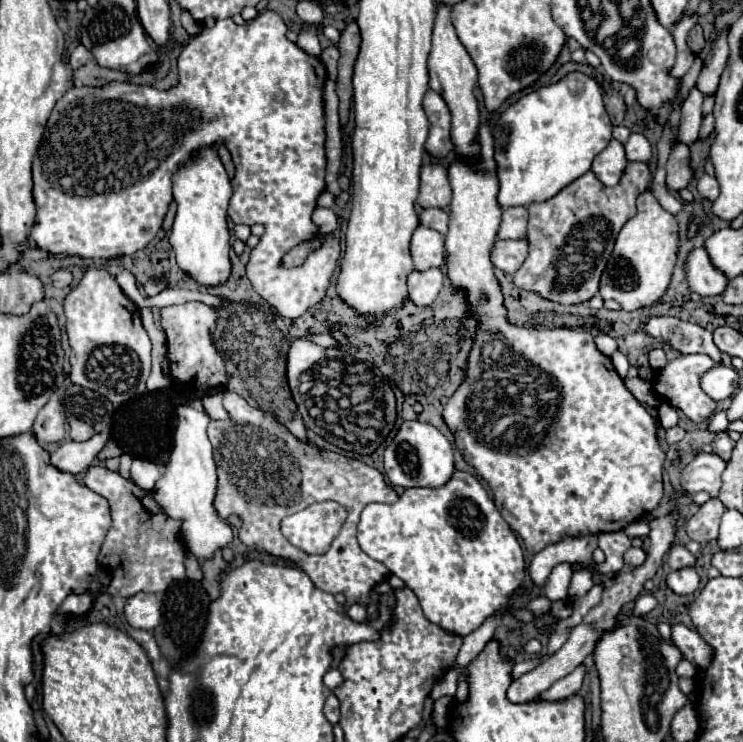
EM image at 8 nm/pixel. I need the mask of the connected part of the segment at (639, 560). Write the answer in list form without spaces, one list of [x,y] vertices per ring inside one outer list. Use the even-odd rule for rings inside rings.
[[[630,548],[630,550],[624,554],[624,562],[626,562],[628,566],[632,566],[632,568],[638,568],[638,566],[642,566],[642,564],[646,562],[646,554],[644,554],[642,548]]]

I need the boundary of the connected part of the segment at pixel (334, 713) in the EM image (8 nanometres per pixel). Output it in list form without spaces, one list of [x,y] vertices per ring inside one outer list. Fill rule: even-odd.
[[[331,694],[324,705],[324,714],[331,724],[336,724],[340,720],[340,702],[334,694]]]

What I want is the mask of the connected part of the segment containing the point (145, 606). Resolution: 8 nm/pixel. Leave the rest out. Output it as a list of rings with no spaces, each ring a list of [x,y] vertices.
[[[138,592],[126,600],[124,616],[130,626],[142,628],[142,630],[154,630],[162,618],[160,602],[154,594]]]

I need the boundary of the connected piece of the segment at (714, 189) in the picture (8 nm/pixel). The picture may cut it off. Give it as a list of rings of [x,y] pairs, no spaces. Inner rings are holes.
[[[704,174],[704,176],[698,180],[698,192],[700,192],[704,198],[708,198],[708,200],[716,200],[718,194],[720,194],[720,186],[718,186],[716,178]]]

